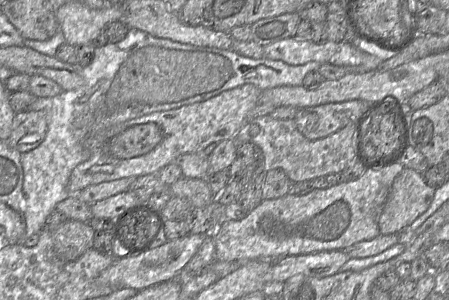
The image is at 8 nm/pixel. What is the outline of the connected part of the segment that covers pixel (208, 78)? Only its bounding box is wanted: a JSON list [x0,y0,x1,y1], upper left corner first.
[21,28,320,237]

